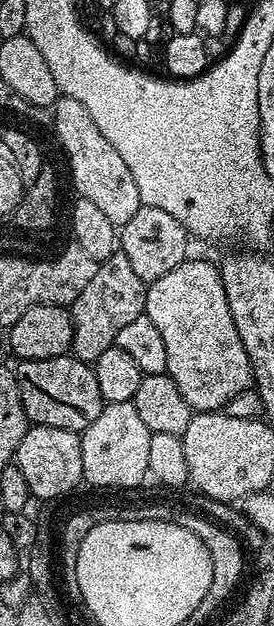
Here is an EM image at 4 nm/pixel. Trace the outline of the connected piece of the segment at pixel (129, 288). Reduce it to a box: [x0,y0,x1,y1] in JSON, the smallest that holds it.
[71,251,146,363]

